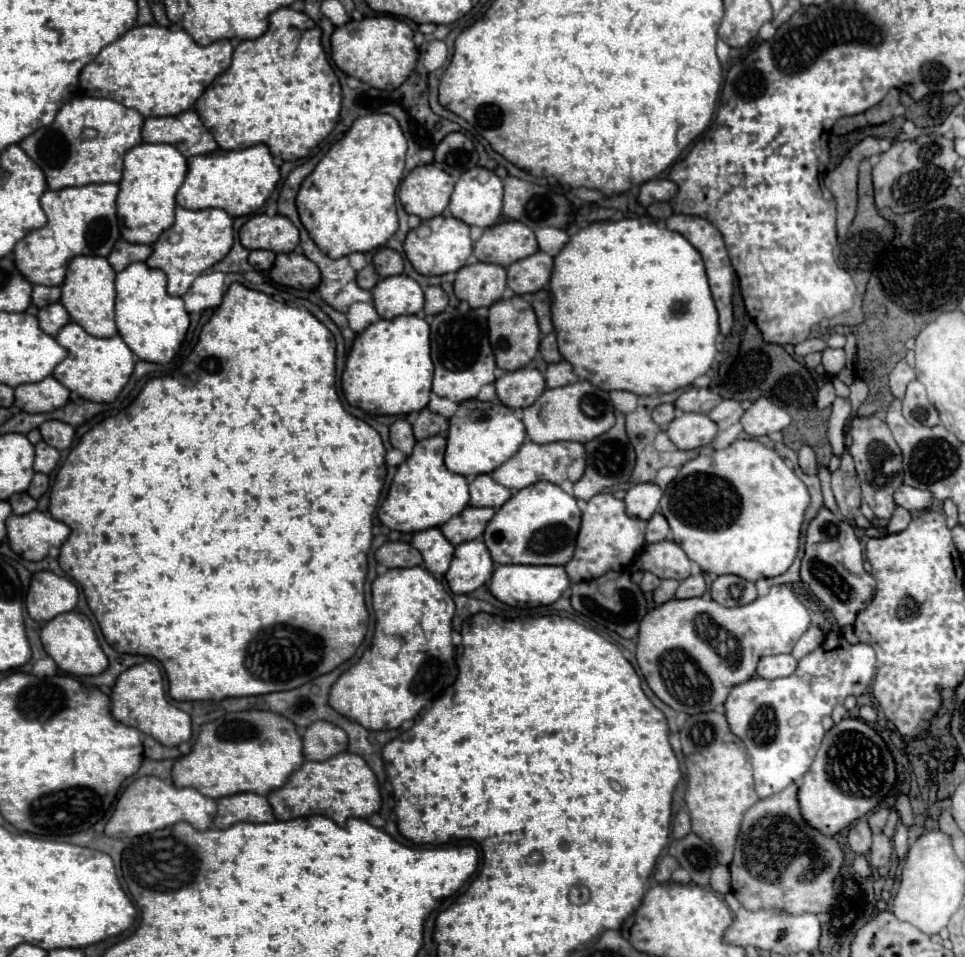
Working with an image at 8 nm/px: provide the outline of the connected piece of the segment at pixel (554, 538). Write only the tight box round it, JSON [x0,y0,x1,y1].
[484,482,580,564]

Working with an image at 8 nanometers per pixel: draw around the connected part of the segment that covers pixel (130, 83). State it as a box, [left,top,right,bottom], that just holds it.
[80,26,232,118]

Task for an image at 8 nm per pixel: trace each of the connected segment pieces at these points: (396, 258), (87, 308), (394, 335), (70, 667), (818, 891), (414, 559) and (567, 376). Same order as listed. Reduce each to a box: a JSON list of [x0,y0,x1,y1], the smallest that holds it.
[[372,248,404,278],[60,256,118,336],[342,316,434,416],[40,612,108,676],[732,786,844,916],[376,542,422,568],[544,360,578,388]]

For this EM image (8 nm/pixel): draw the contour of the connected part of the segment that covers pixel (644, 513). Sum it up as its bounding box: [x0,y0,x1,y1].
[624,482,664,520]

